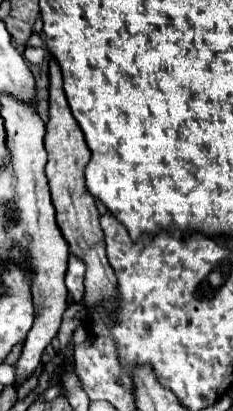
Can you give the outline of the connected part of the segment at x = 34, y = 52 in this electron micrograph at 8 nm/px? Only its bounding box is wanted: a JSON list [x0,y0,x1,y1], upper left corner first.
[23,47,46,65]

